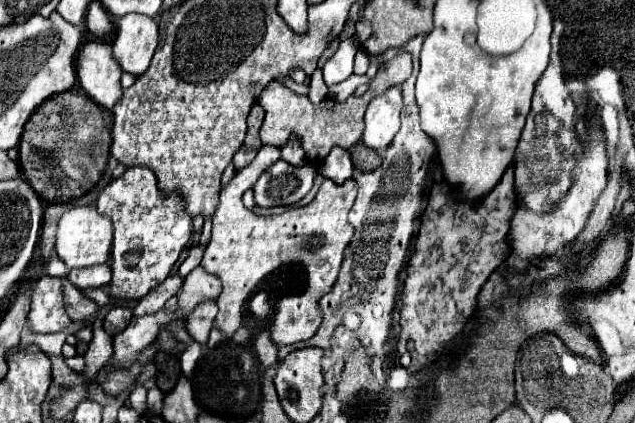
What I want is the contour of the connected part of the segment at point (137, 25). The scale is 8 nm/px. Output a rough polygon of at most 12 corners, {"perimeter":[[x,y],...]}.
{"perimeter":[[145,16],[115,18],[113,56],[133,76],[149,68],[159,30]]}

